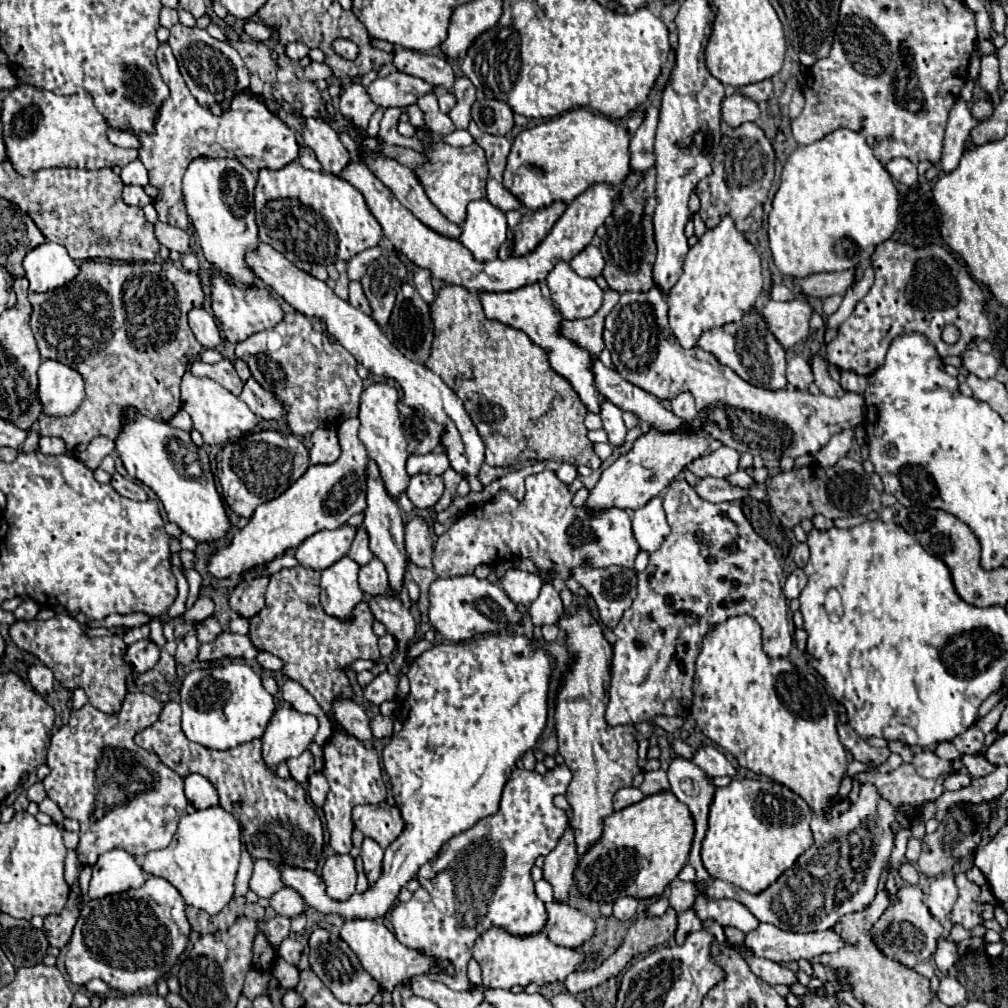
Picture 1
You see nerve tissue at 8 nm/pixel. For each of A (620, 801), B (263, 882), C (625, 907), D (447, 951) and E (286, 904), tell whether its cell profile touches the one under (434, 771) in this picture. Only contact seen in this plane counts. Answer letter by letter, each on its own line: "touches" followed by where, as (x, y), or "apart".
A: apart
B: touches (280, 875)
C: apart
D: touches (474, 823)
E: touches (298, 893)

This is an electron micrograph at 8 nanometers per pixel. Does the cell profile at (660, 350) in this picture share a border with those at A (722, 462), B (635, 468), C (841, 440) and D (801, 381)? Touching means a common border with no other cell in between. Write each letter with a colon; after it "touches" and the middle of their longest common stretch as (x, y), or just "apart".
A: touches (731, 447)
B: touches (706, 430)
C: touches (829, 440)
D: touches (797, 388)

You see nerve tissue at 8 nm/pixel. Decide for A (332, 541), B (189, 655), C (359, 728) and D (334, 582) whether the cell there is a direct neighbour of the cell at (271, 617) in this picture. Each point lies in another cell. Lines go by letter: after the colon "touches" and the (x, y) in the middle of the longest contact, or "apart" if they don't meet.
A: touches (309, 567)
B: apart
C: touches (332, 705)
D: touches (325, 610)

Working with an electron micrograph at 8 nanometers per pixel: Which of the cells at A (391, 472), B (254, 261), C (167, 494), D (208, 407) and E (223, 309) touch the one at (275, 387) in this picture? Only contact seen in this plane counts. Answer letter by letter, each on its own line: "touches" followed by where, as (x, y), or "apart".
A: touches (359, 401)
B: touches (342, 345)
C: apart
D: apart
E: touches (261, 331)

